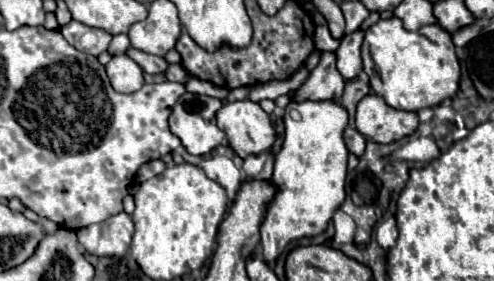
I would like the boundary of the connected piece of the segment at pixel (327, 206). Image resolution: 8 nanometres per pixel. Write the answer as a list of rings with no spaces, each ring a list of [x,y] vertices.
[[[290,94],[290,104],[284,108],[284,142],[280,152],[274,160],[274,174],[272,184],[276,186],[274,198],[266,206],[266,216],[260,226],[260,244],[262,244],[262,258],[268,264],[274,264],[278,254],[288,246],[288,242],[306,238],[306,236],[318,236],[326,230],[332,214],[338,210],[338,206],[344,200],[344,178],[346,178],[346,160],[348,160],[348,148],[344,144],[344,128],[348,124],[348,112],[342,104],[334,100],[304,100],[294,102],[294,94]]]

